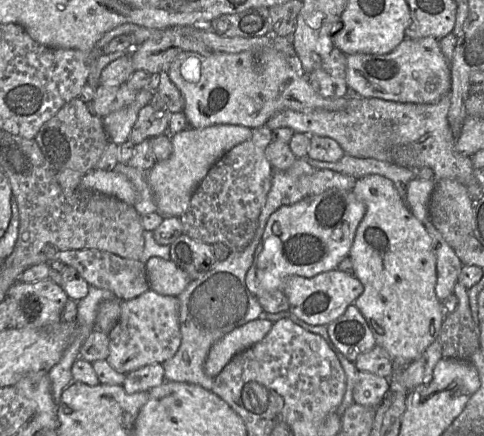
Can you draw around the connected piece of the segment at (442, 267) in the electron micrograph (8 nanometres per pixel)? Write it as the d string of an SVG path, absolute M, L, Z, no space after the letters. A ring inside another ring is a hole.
M430 220L424 221L424 227L431 237L432 250L436 257L436 295L443 302L454 293L454 286L458 282L463 263Z

